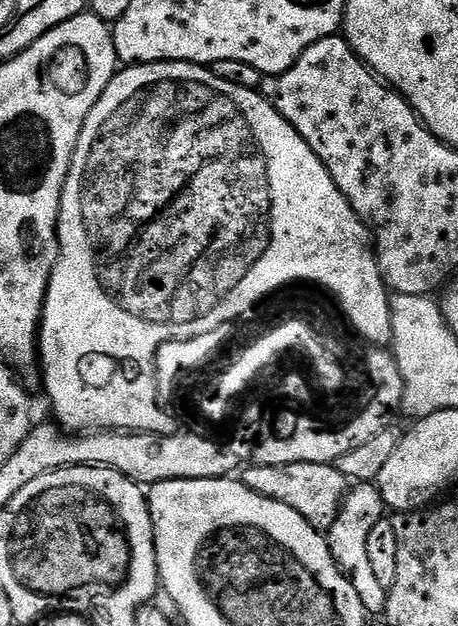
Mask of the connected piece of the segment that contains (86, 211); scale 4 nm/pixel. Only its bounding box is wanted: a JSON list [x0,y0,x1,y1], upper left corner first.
[38,62,392,432]

